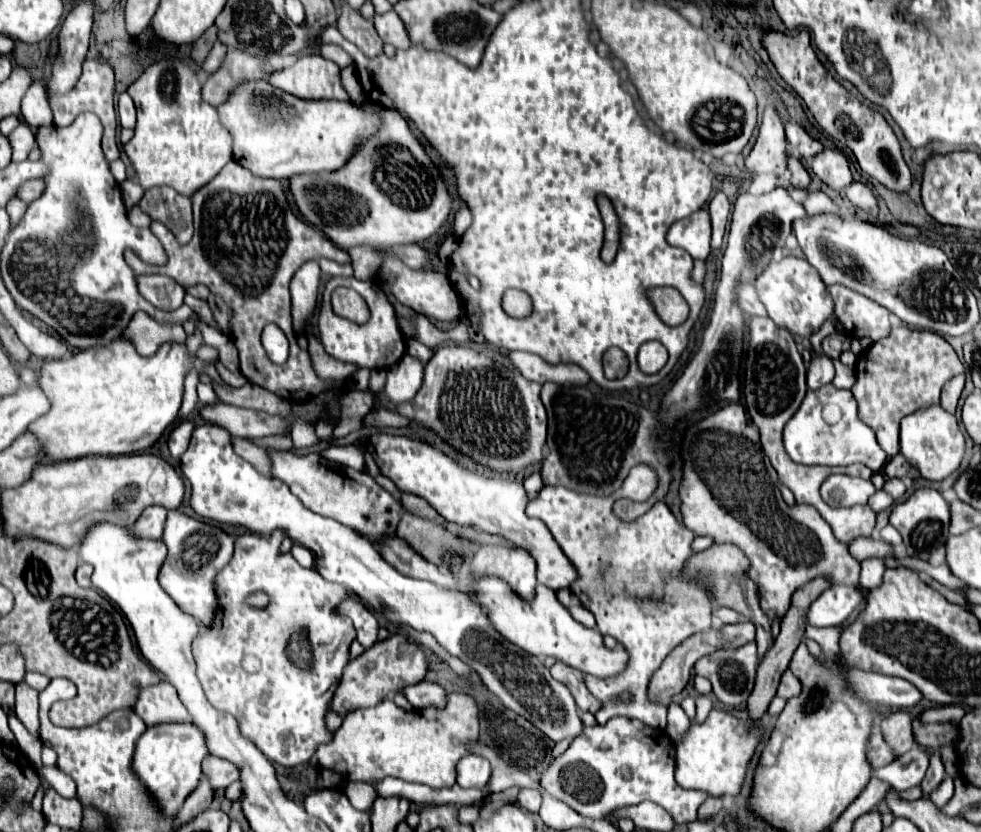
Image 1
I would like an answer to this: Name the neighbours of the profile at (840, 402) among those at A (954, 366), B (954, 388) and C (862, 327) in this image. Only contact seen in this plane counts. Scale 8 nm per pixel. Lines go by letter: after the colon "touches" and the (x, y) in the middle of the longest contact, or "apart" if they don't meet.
A: touches (866, 425)
B: apart
C: apart

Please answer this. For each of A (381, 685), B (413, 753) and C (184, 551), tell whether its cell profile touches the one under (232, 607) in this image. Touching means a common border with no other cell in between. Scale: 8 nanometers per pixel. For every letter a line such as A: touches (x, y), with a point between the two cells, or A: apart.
A: touches (338, 683)
B: touches (318, 745)
C: touches (214, 585)

